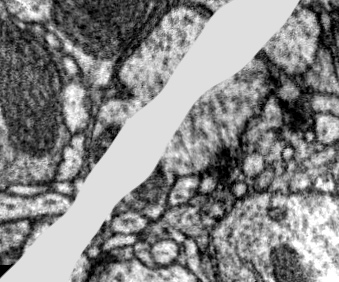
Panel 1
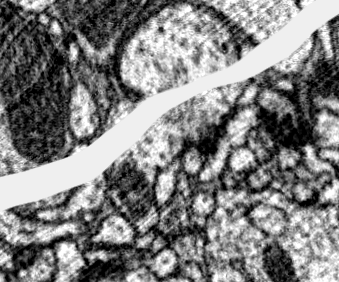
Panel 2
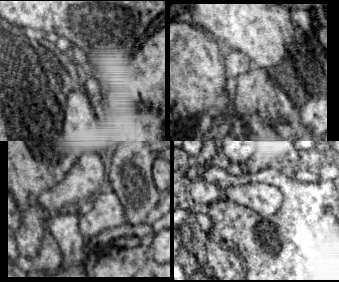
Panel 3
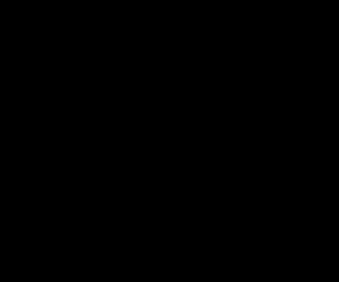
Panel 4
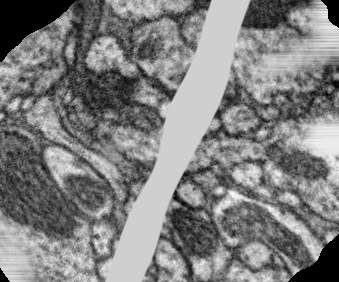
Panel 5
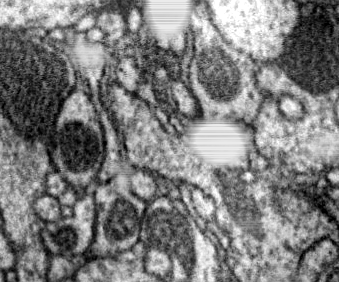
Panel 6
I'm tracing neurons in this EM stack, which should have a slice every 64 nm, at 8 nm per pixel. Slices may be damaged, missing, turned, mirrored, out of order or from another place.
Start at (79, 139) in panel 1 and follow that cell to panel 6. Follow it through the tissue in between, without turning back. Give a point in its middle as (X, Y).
(56, 186)

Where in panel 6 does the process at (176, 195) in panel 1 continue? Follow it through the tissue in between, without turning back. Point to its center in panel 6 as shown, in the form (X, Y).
(143, 185)

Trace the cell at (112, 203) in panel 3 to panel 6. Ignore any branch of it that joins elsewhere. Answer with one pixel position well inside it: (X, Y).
(73, 235)

